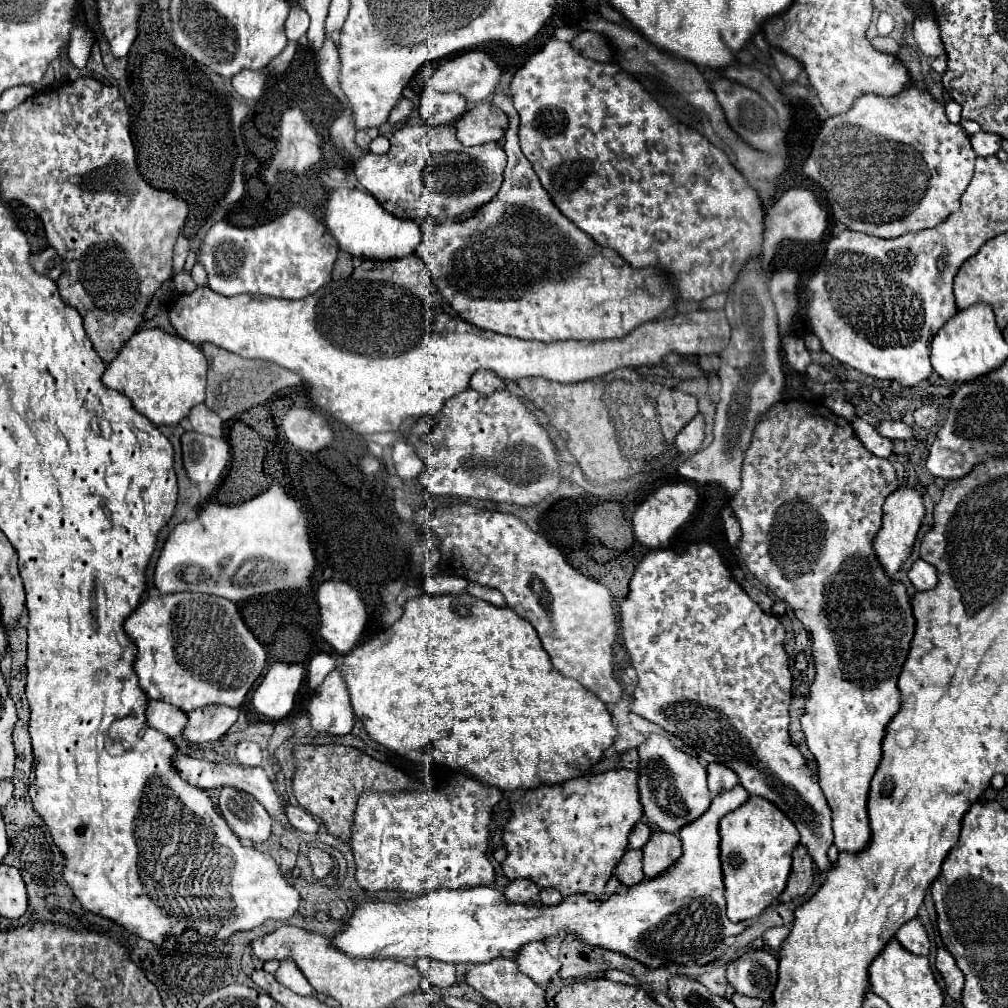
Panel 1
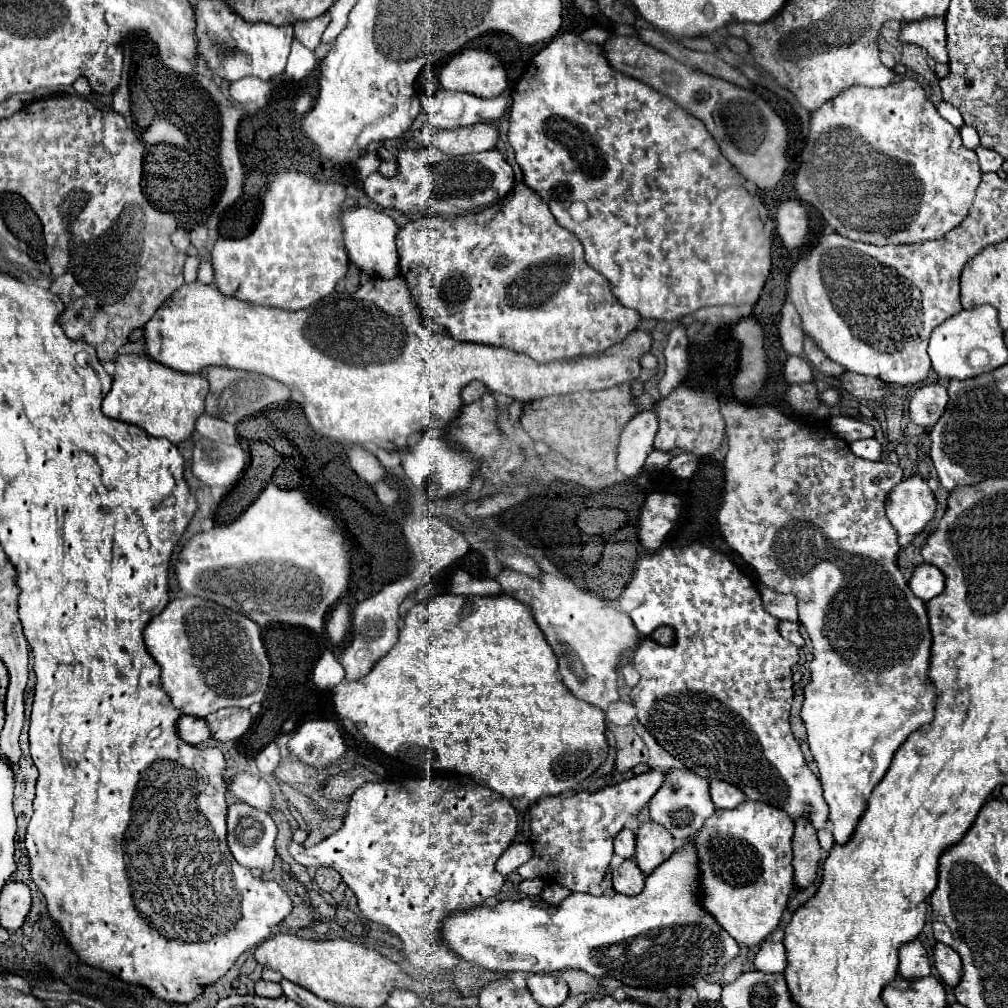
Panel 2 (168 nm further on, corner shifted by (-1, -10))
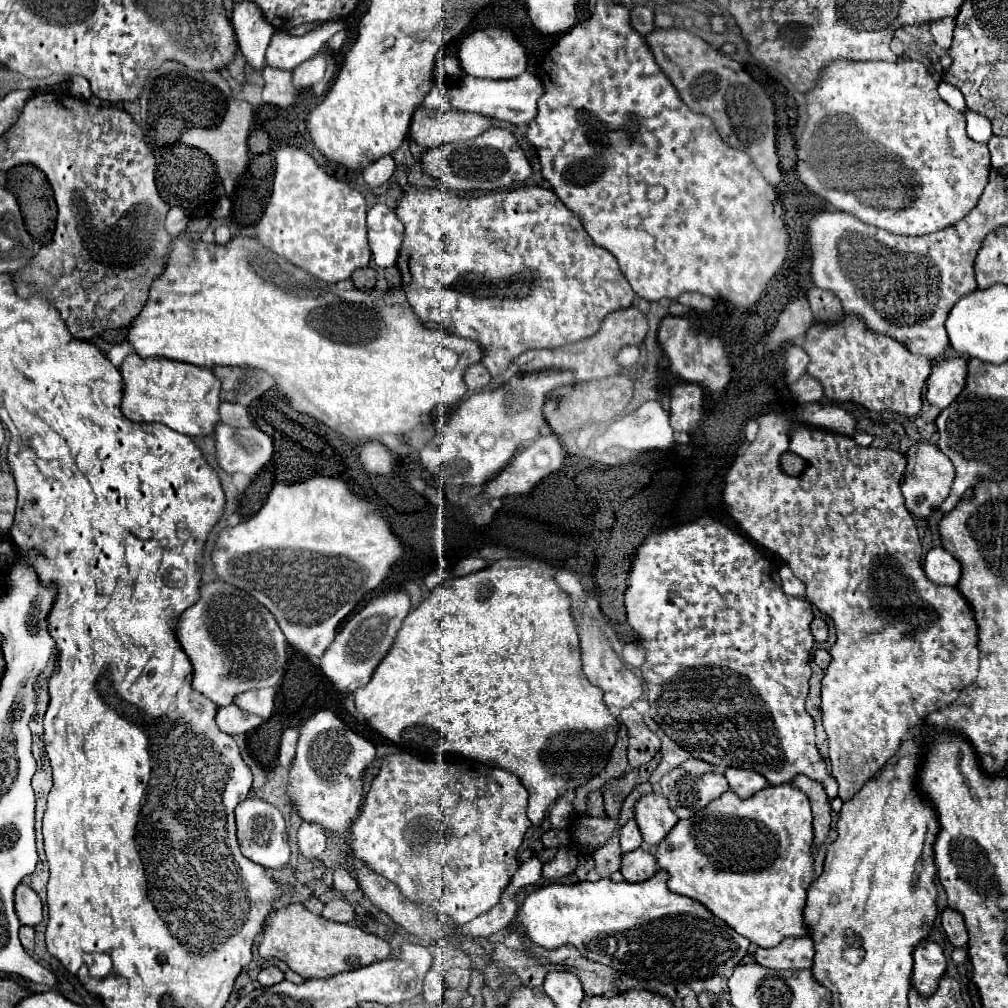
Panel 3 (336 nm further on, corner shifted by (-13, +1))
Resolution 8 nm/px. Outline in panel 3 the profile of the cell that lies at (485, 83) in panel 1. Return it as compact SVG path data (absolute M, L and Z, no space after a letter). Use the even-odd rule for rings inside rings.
M488 26L484 30L474 30L464 40L460 42L460 66L464 68L466 74L476 76L476 78L516 78L526 70L528 64L528 54L526 48L516 40L516 36L500 26Z

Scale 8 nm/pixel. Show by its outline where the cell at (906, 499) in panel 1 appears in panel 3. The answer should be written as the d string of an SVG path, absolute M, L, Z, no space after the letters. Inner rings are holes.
M928 442L912 444L910 450L906 452L906 462L908 464L906 464L904 480L902 480L902 496L906 500L906 508L920 518L928 518L948 498L954 476L956 476L954 466L938 446Z

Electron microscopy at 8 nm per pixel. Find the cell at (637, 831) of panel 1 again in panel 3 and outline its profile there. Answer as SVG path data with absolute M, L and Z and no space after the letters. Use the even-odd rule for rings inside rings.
M630 818L620 828L620 848L622 848L622 852L632 852L632 850L640 848L640 844L642 844L642 836L640 836L638 824L634 818Z

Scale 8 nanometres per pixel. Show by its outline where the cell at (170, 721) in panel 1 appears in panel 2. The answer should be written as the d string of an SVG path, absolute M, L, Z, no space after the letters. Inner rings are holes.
M182 715L178 721L176 721L176 733L182 741L190 743L190 745L198 745L202 741L208 741L210 737L210 729L208 725L204 723L204 719L200 717L190 717L190 715Z

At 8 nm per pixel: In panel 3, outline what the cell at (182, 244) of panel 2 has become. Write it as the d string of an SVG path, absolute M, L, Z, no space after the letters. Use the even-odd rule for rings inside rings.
M180 206L170 208L168 218L166 218L166 232L168 232L170 236L178 236L178 234L186 228L186 224L188 224L188 218L186 218L184 210L182 210Z

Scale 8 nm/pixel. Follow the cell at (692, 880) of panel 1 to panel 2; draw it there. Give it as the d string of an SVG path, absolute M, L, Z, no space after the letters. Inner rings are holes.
M688 841L646 877L644 891L634 897L622 893L604 893L598 897L590 893L570 893L560 905L546 905L546 901L540 897L500 901L496 905L476 905L468 911L460 909L446 915L440 927L440 939L454 955L458 955L458 959L464 959L486 971L556 973L572 967L582 969L594 977L616 977L630 987L686 987L692 983L692 973L694 979L706 977L720 971L738 955L738 943L702 907L698 875L700 857L696 855L696 845Z

